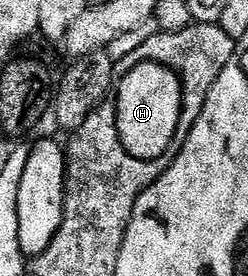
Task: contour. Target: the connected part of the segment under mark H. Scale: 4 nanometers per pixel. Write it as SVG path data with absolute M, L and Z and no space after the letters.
M141 62L118 81L115 101L116 128L123 148L137 160L166 157L181 119L182 88L177 74L157 62Z

